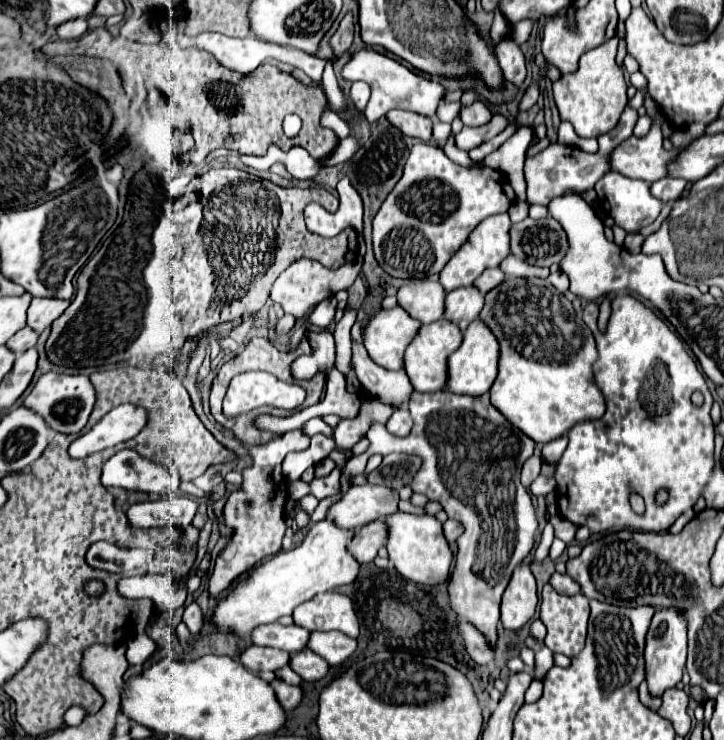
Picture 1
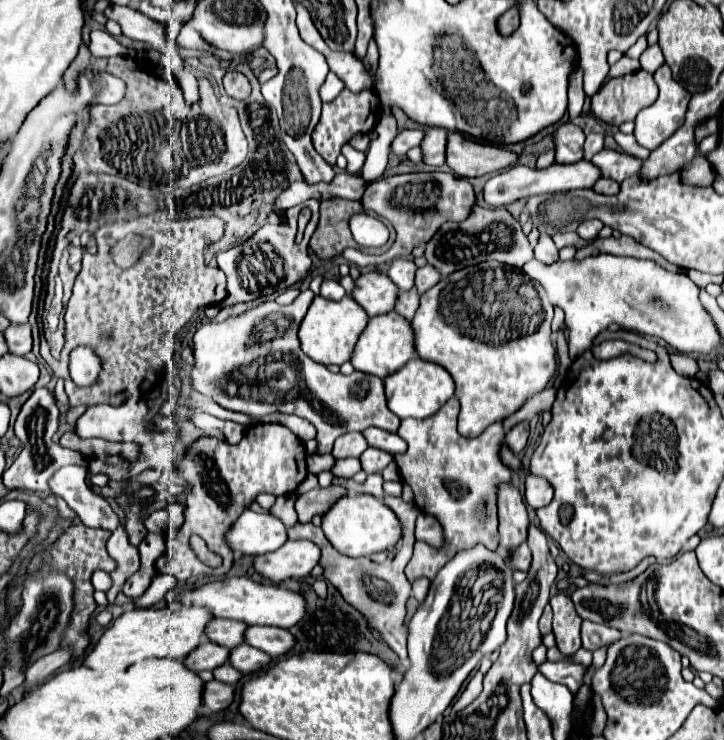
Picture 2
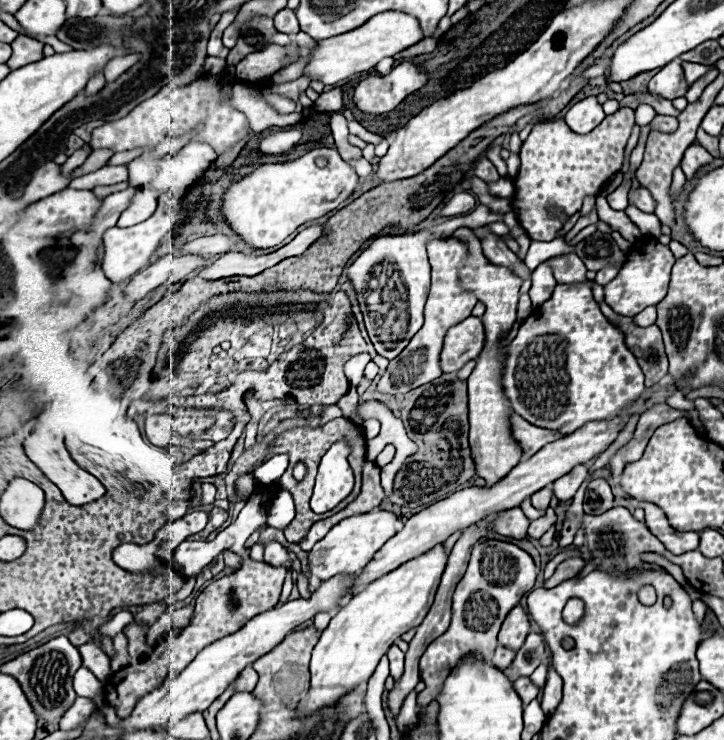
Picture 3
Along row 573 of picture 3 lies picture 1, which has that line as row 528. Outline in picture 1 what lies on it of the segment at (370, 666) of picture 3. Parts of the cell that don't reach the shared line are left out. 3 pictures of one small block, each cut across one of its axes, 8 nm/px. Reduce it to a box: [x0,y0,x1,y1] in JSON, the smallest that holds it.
[384,514,454,586]

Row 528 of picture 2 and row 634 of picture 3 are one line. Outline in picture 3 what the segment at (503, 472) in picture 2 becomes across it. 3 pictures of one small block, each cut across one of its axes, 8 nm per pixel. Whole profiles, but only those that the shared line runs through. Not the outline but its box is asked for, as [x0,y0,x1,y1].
[418,540,536,708]

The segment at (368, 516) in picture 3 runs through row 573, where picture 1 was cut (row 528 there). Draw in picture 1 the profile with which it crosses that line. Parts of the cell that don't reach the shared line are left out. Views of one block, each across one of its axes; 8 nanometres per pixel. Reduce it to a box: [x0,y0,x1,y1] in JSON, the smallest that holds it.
[212,518,360,634]

